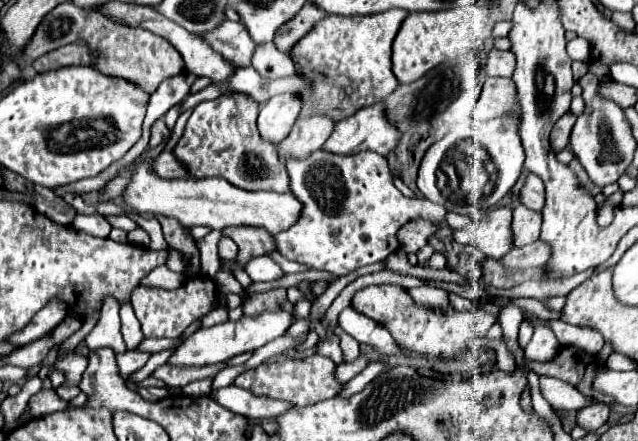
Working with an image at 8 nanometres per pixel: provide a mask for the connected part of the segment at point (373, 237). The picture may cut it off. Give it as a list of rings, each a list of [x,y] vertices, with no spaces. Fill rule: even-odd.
[[[316,150],[308,160],[288,162],[288,176],[290,176],[290,190],[300,198],[304,204],[304,212],[300,220],[284,230],[274,234],[274,244],[282,256],[294,262],[302,262],[312,266],[314,270],[328,270],[334,274],[350,274],[362,266],[382,262],[388,254],[398,250],[396,232],[410,220],[430,220],[434,224],[446,222],[446,208],[434,204],[426,198],[408,198],[392,184],[392,176],[388,170],[388,162],[384,156],[376,152],[358,152],[352,156],[328,156],[326,152]]]

